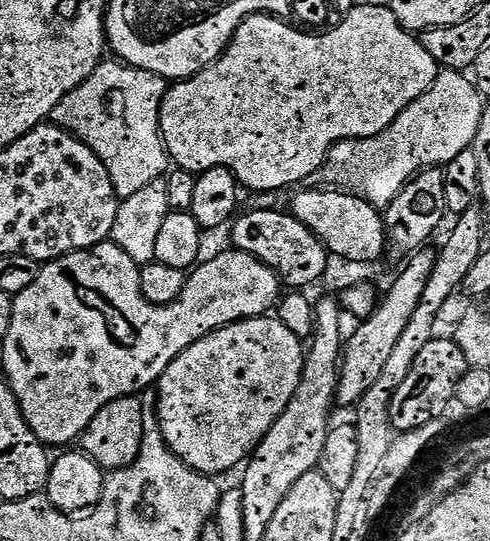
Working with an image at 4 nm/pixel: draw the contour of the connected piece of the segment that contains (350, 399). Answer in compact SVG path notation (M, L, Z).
M416 251L406 258L407 266L395 277L395 282L387 291L387 295L378 302L377 308L370 317L360 320L355 334L348 336L343 350L343 359L339 366L339 384L335 387L335 400L340 406L358 406L360 399L373 387L373 382L381 376L389 355L393 355L393 347L397 347L397 339L409 327L409 319L413 319L413 311L417 311L417 303L421 303L421 295L425 295L425 283L429 283L429 275L433 275L436 254L428 251Z

